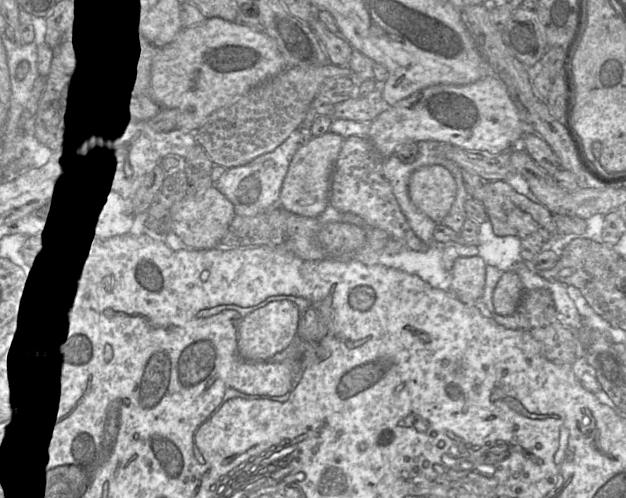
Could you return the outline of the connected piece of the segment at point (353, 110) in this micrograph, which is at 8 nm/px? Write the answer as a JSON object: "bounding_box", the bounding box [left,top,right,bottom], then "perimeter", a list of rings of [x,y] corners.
{"bounding_box":[332,81,386,123],"perimeter":[[[376,81],[372,92],[362,98],[348,98],[334,105],[332,118],[371,123],[386,107],[382,97],[384,82]]]}

